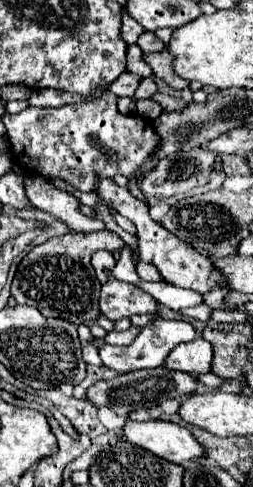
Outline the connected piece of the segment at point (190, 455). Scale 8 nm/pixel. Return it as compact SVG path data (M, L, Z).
M126 419L122 435L128 443L134 443L166 461L184 465L186 461L204 457L204 447L194 439L194 435L172 421L132 421Z

